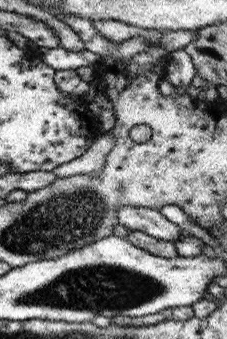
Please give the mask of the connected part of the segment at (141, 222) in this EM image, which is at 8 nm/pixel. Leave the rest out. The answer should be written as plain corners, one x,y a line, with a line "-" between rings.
117,207
117,220
128,230
136,230
150,237
174,242
179,237
176,224
166,220
159,210
143,207

